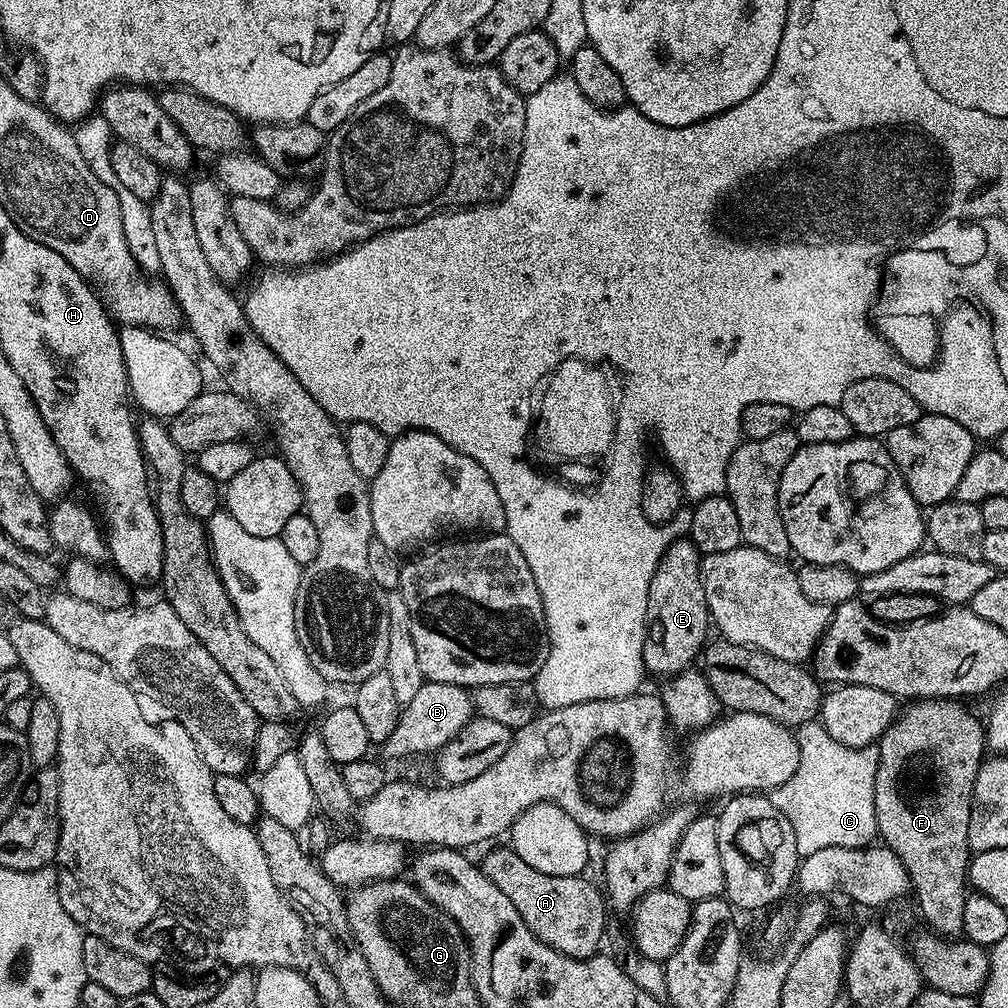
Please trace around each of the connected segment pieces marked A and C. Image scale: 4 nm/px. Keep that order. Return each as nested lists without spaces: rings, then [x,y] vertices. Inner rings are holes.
[[[511,847],[496,848],[482,859],[484,873],[514,902],[518,914],[530,926],[530,930],[542,942],[570,958],[584,960],[587,956],[597,955],[600,939],[604,936],[604,908],[606,900],[601,889],[578,876],[551,876],[534,870]]]
[[[819,722],[795,729],[800,757],[790,782],[771,789],[770,799],[794,830],[794,846],[804,856],[826,846],[866,848],[877,839],[874,814],[874,778],[878,774],[879,747],[842,746]],[[873,839],[873,840],[872,840]]]

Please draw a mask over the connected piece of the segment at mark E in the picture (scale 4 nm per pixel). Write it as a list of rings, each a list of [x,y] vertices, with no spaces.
[[[691,539],[676,540],[660,556],[660,561],[656,564],[656,569],[651,569],[650,575],[646,580],[646,622],[648,629],[644,632],[644,649],[642,658],[644,659],[645,669],[656,676],[671,678],[678,675],[679,672],[689,671],[692,664],[697,663],[706,641],[709,639],[708,628],[710,632],[710,617],[708,614],[708,603],[706,602],[706,590],[702,582],[700,573],[700,562],[702,554],[696,549],[696,545]]]

